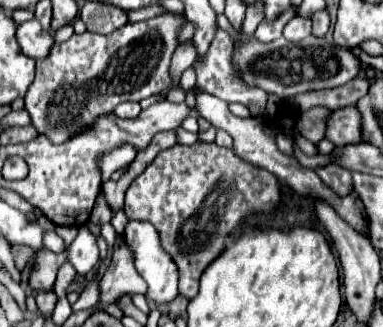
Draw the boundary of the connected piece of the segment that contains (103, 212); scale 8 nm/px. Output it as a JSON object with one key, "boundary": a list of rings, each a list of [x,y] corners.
{"boundary":[[[101,186],[101,192],[99,192],[99,196],[97,196],[97,200],[90,215],[90,221],[94,224],[99,225],[102,222],[109,222],[111,220],[111,217],[112,212],[103,196]]]}

